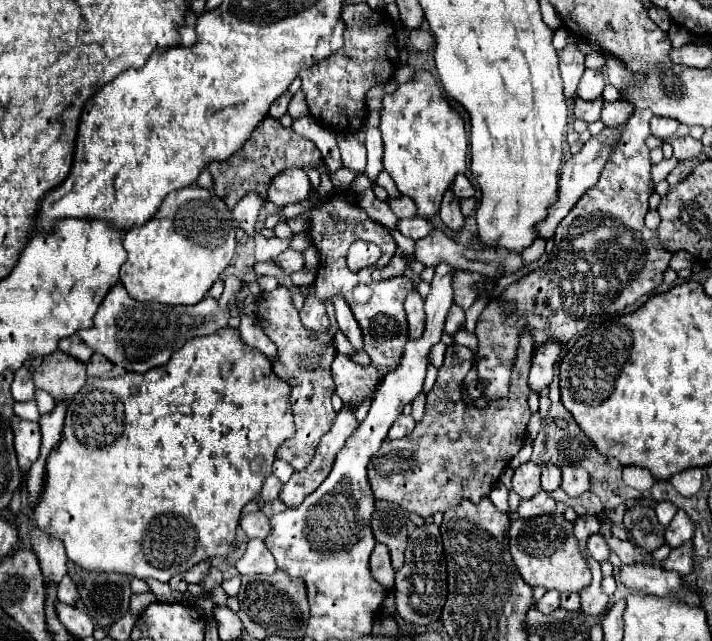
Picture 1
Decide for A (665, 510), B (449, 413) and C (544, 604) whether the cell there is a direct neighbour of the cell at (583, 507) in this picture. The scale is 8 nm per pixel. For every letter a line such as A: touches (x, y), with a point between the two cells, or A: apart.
A: apart
B: apart
C: apart

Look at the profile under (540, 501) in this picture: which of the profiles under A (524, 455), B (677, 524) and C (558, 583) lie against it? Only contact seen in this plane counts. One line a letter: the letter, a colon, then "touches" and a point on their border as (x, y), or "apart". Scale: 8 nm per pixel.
A: apart
B: apart
C: touches (535, 516)

